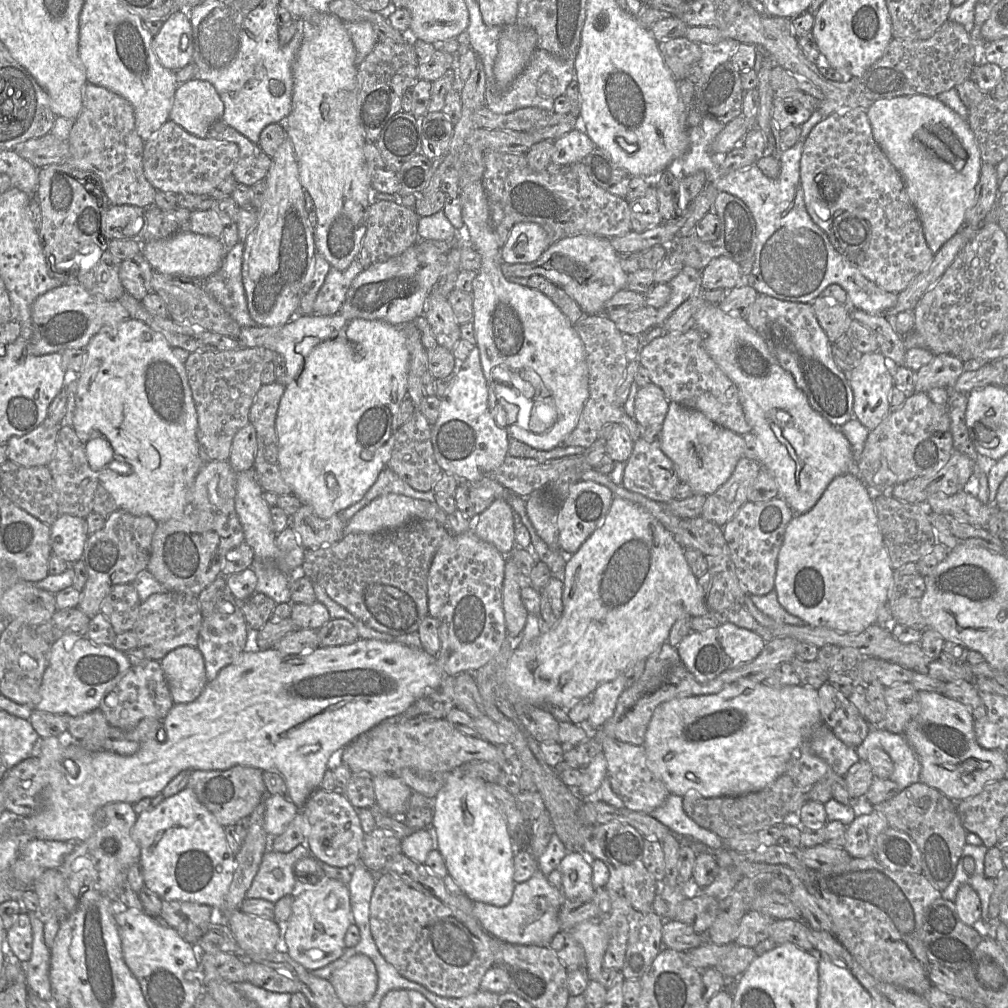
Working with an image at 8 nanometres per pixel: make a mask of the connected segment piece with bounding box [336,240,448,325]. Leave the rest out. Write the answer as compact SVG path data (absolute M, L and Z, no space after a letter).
M432 240L418 241L403 253L378 262L360 272L353 280L338 313L347 320L362 318L402 325L423 314L425 300L442 275L448 252L441 252Z

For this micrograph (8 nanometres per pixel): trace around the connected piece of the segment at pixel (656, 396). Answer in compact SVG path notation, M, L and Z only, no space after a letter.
M653 383L638 388L634 411L636 422L643 428L661 425L667 415L669 400L663 390Z

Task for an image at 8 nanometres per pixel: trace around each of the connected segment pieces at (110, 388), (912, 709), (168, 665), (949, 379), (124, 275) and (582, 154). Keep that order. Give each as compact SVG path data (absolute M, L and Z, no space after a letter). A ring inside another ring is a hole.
M132 318L122 321L112 331L98 333L93 336L85 350L85 363L77 375L76 409L73 417L73 428L83 444L92 438L104 437L114 451L114 460L127 463L132 467L132 473L129 475L119 474L110 468L99 470L100 484L112 495L119 510L125 510L135 516L150 516L157 522L180 518L186 512L191 487L202 467L197 439L198 415L184 364L173 354L172 347L161 333L154 331L144 322ZM145 334L150 334L151 339L144 339Z
M907 682L887 687L884 695L887 710L883 728L893 734L904 734L909 721L919 712L918 691Z
M178 647L170 651L160 665L174 704L195 701L208 683L204 658L197 647Z
M938 354L915 372L915 392L926 393L932 388L950 386L964 372L963 362L950 354Z
M142 254L121 262L119 279L127 293L138 301L151 293L153 269Z
M578 127L554 141L551 163L571 165L581 162L595 148L589 136Z

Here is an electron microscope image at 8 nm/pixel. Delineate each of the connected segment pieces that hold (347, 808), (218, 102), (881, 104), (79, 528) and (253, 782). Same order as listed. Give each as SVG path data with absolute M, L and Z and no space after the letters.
M315 790L305 806L305 845L317 860L339 869L352 868L360 862L365 833L362 830L357 809L351 805L344 793Z
M193 78L179 84L169 119L188 133L207 138L209 128L222 119L224 104L212 84Z
M907 95L873 102L866 111L875 142L902 177L907 195L920 220L925 241L933 252L938 250L962 227L967 210L975 202L982 160L974 133L967 120L936 97Z
M60 514L50 531L52 554L69 564L82 559L89 536L84 518Z
M236 765L227 770L195 770L191 772L187 787L192 789L199 800L222 826L235 826L242 818L249 818L254 809L267 796L260 769Z

